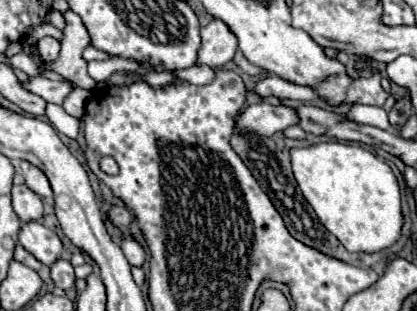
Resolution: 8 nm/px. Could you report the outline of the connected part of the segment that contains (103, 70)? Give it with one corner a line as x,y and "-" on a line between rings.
120,57
88,63
88,75
92,75
92,79
96,79
96,81
106,81
116,71
136,71
136,69
138,69
136,61
120,59

